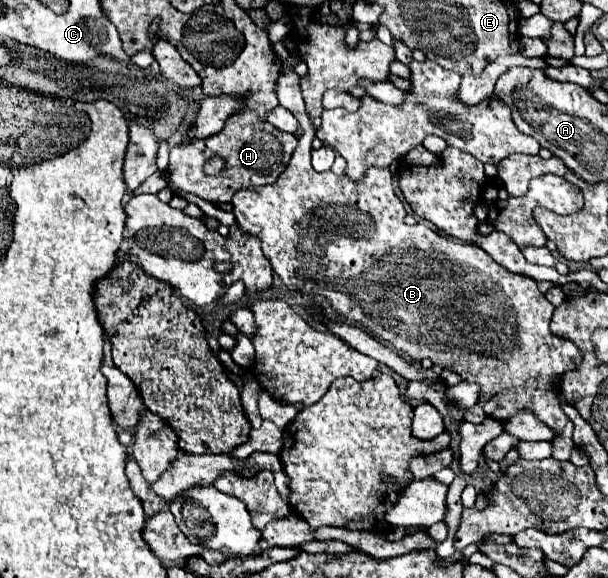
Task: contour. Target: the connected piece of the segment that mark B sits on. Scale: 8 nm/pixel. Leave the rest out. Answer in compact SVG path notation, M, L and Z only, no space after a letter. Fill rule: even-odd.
M284 68L282 70L282 78L278 78L278 100L280 100L280 106L288 108L290 112L296 114L298 122L300 122L300 128L302 128L302 134L298 138L298 146L290 158L290 164L286 166L286 170L278 176L278 180L272 184L272 186L260 186L260 188L252 188L252 190L240 190L238 194L234 194L232 198L232 214L236 216L238 220L238 228L242 234L248 234L248 236L254 236L260 240L260 246L262 246L262 252L264 256L270 260L272 264L272 270L282 278L282 282L294 290L294 292L300 292L300 294L306 294L306 296L312 296L312 300L316 302L318 296L324 298L332 308L334 312L364 328L366 332L370 332L374 338L386 342L390 348L394 348L396 352L400 352L402 356L406 356L410 362L420 362L424 358L430 358L436 366L444 368L444 370L450 370L450 372L456 372L464 382L474 382L480 386L480 392L478 392L478 406L484 408L486 416L488 418L494 418L498 422L508 422L514 414L518 414L520 410L532 410L534 416L538 420L542 420L548 428L552 428L556 432L554 440L550 440L552 444L552 458L554 460L570 460L570 454L574 450L574 442L572 442L572 422L570 418L564 414L562 406L560 406L560 398L558 398L558 380L578 368L582 364L582 350L566 340L566 338L560 338L556 334L552 334L550 330L550 320L552 320L552 312L554 312L554 306L544 298L544 294L540 294L538 286L536 286L536 280L524 276L524 274L514 274L510 270L506 270L504 266L500 266L498 262L492 260L490 254L486 254L478 244L472 244L472 242L456 242L454 238L446 238L438 232L434 232L432 228L428 228L426 224L414 224L414 226L408 226L404 224L404 216L406 216L406 210L402 206L402 202L396 198L394 190L392 190L392 174L388 168L384 170L368 170L366 172L366 180L364 182L350 182L346 176L334 176L330 170L328 172L322 172L318 174L312 164L310 164L310 152L312 152L312 140L314 140L314 128L310 126L310 120L306 118L306 110L304 110L304 98L300 94L300 78L296 76L294 70L288 70Z

